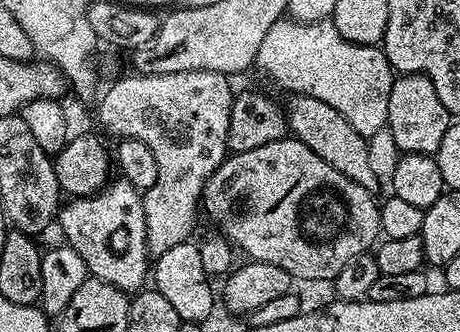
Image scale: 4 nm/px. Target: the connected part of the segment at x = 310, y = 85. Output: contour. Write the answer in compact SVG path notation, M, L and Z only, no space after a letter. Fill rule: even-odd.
M280 20L265 32L265 40L261 40L258 69L263 69L279 86L284 86L295 96L306 96L325 100L337 112L341 112L357 128L357 132L364 136L372 136L387 124L387 101L391 85L395 82L396 75L391 69L389 60L383 55L378 45L358 46L352 42L346 42L337 32L334 21L322 22L297 22L294 20Z

